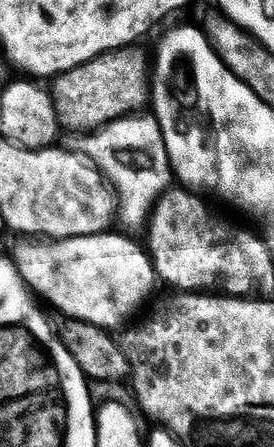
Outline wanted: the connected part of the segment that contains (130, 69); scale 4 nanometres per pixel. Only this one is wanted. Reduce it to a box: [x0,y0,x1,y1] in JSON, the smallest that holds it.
[51,46,151,134]

